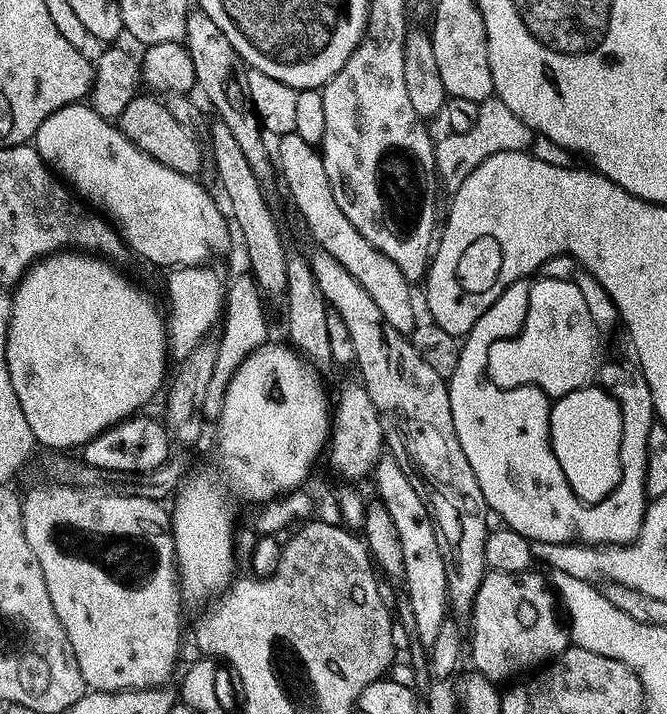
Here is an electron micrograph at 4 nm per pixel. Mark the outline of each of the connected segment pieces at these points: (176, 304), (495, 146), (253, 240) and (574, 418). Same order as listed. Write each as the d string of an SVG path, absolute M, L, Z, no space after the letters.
M196 265L173 269L168 278L168 350L169 357L181 362L209 335L219 323L225 303L225 287L210 266Z
M491 98L479 103L478 119L474 122L474 127L468 130L466 134L454 134L448 132L444 134L441 140L435 141L436 150L436 174L441 185L444 184L449 188L449 193L455 194L462 186L462 182L466 182L466 178L470 178L470 174L478 166L482 166L482 162L486 158L490 158L494 154L503 154L504 152L528 152L531 149L534 133L530 126L526 126L526 122L522 122L522 118L518 118L518 114L514 114L514 110L510 110L510 106L506 106L506 102Z
M213 119L208 126L208 133L210 132L210 138L208 140L208 144L210 147L212 147L212 162L213 164L216 166L216 176L218 179L220 179L220 188L222 191L224 191L224 196L226 199L228 199L228 204L230 207L232 207L232 214L230 212L230 216L231 219L234 221L235 224L235 220L236 219L236 224L238 227L240 227L240 236L242 239L244 239L244 248L246 251L248 251L248 264L247 267L250 269L250 271L253 274L253 277L255 278L256 282L257 282L257 286L260 289L261 293L263 293L263 295L265 297L269 296L280 296L283 297L285 295L285 293L287 293L288 287L286 286L286 262L288 261L288 256L286 255L286 251L284 252L284 242L283 240L280 238L280 230L279 228L276 226L276 220L274 217L272 217L272 210L271 208L268 206L268 200L266 197L264 197L264 192L262 189L262 182L257 179L256 175L254 174L254 172L252 170L250 170L250 164L248 162L246 162L246 158L244 157L244 155L242 154L242 150L239 149L238 147L238 142L235 141L233 135L231 135L231 131L229 131L229 129L227 128L226 124L224 124L224 122L220 119Z
M585 386L559 397L551 405L549 420L552 452L560 457L574 488L586 500L598 500L618 478L616 446L622 428L618 420L621 410L608 392L598 386Z

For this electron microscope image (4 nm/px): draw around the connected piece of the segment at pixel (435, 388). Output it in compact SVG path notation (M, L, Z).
M325 252L313 253L310 263L314 282L318 282L318 290L322 290L326 303L342 314L342 322L350 329L356 355L354 368L360 371L359 383L370 394L370 402L374 402L374 410L380 415L387 451L391 459L400 463L406 478L420 491L432 513L438 550L446 566L451 611L457 612L457 617L467 617L478 586L484 581L483 551L489 533L486 514L490 509L454 430L448 380L423 360L405 333L394 330L382 318L382 310L378 310L374 298L370 298L367 290L343 266Z

